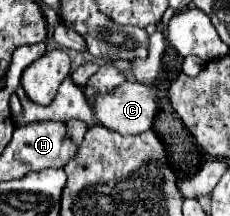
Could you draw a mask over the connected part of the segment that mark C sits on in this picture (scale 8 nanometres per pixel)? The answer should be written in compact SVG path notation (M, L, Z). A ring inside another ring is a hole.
M130 80L118 94L102 94L90 110L100 126L120 134L138 134L154 124L156 96L154 90Z

